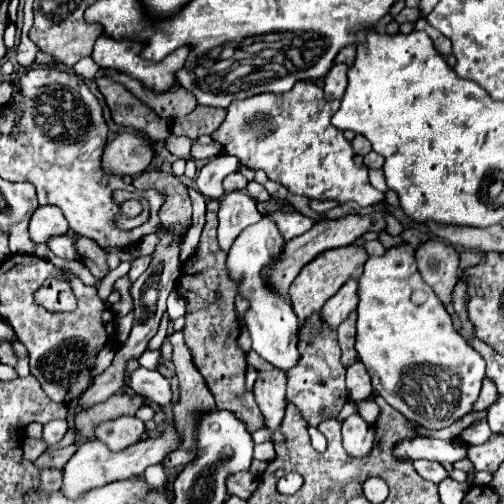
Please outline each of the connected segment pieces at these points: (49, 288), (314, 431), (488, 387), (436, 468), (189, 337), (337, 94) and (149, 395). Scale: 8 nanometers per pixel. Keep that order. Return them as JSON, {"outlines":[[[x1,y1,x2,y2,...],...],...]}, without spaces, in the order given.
{"outlines":[[[46,279,34,293,34,301,48,311,74,311,76,297,64,279]],[[309,427,308,432,311,438,311,444,313,444,313,447,318,450,319,452,324,452,327,447,327,441,326,438,316,427]],[[484,379,482,381,482,389,480,389,480,395,478,395,478,401,474,403,474,409,472,411,484,411,488,407,488,403,494,403,496,401,496,385,490,383,490,379]],[[414,461,414,469,418,471,422,479,432,481,432,483,440,483,442,479,448,477,448,471,444,469,444,465,434,463,434,461]],[[208,201,206,209,206,225,196,247,196,253,182,263,182,275,176,285,176,293,186,301,186,325,182,329,184,341,192,353,192,361,200,375,204,377,208,389,216,399,218,409,228,409,240,419,244,419,250,433,256,429,266,427,266,419,258,409,252,391,244,389,244,373,246,373,246,359,244,351,238,343,240,337,240,319,234,309,236,299,236,283,224,275,224,251,218,247,216,241,216,227,218,227,218,201]],[[336,63,328,71,326,81,324,81,324,97,326,99,342,99,342,93,348,85,346,71,348,71,348,65,344,65,344,63]],[[136,369,130,375,130,389,134,389,138,395,146,397,148,401,158,403,160,407,172,403,172,389,170,383,166,383,166,377,158,371,150,369]]]}

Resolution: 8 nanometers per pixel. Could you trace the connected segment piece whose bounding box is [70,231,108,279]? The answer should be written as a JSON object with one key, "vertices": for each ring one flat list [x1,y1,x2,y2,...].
{"vertices":[[70,231,70,237,74,239,76,243,76,251,80,255,80,261,84,263,84,267,90,269,90,273,96,277,96,279,104,279,108,275,108,269,106,269,106,253,104,249,88,239,88,237,82,237,82,235,76,235]]}

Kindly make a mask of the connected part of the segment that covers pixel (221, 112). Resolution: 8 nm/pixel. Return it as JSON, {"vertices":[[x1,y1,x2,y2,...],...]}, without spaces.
{"vertices":[[198,105,190,115,182,119,174,119,170,123,172,135,184,135,190,139,198,139,200,135,212,135,220,123,226,117,226,109,216,109,216,107,204,107]]}

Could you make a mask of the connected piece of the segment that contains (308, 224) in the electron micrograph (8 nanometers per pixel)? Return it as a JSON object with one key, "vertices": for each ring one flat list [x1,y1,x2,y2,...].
{"vertices":[[272,211,272,213,268,213,268,217,278,225,280,233,286,241,310,231,314,225,314,221,310,217,306,217,298,211]]}

